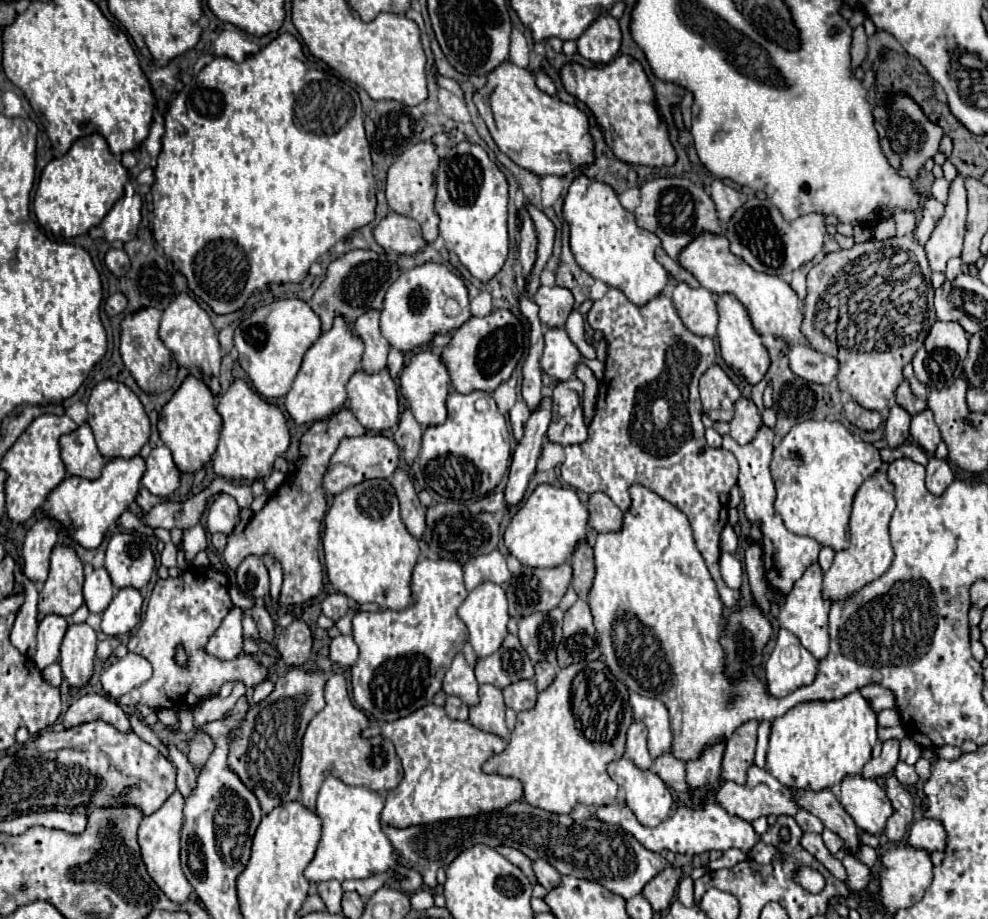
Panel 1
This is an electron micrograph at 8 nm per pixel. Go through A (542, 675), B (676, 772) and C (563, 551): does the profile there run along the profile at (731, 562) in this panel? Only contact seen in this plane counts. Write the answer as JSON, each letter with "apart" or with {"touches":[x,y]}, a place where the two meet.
{"A":"apart","B":"apart","C":"apart"}

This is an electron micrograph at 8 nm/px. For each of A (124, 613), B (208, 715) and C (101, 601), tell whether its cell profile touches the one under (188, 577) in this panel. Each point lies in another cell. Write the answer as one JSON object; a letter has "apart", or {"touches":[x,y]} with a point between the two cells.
{"A":{"touches":[136,627]},"B":{"touches":[205,700]},"C":"apart"}

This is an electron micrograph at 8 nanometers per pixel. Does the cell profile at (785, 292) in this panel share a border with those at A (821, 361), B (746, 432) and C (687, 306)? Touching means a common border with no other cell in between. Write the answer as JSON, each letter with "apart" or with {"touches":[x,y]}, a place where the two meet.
{"A":{"touches":[801,343]},"B":"apart","C":{"touches":[709,290]}}

